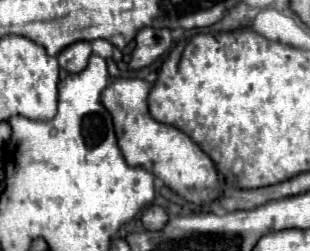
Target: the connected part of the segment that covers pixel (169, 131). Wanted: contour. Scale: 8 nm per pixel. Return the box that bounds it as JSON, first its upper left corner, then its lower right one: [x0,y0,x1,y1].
[100,78,224,204]

